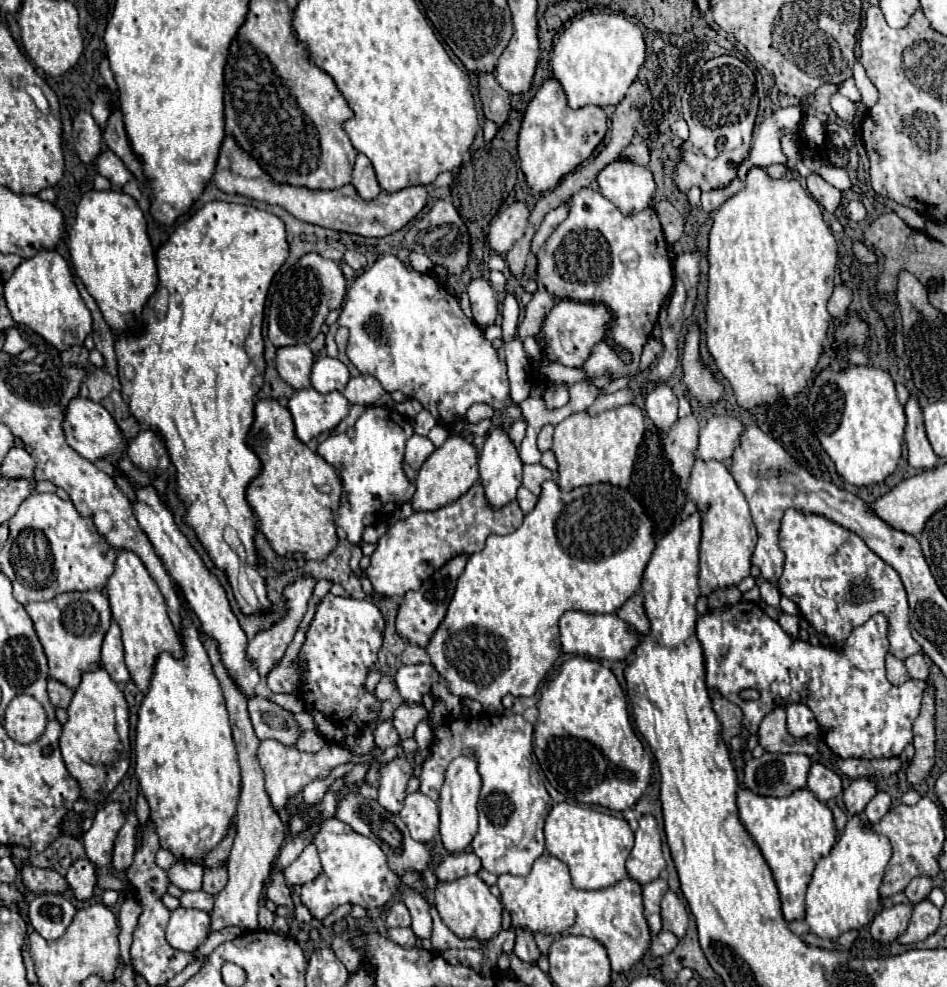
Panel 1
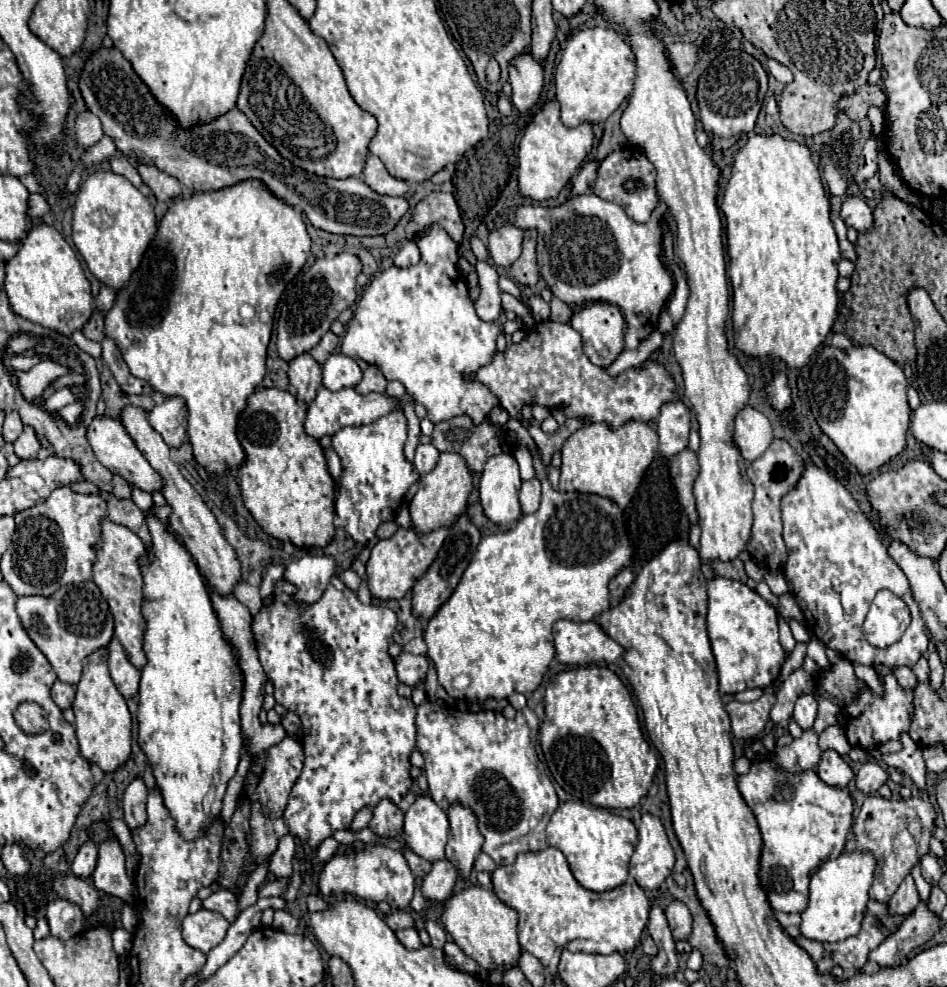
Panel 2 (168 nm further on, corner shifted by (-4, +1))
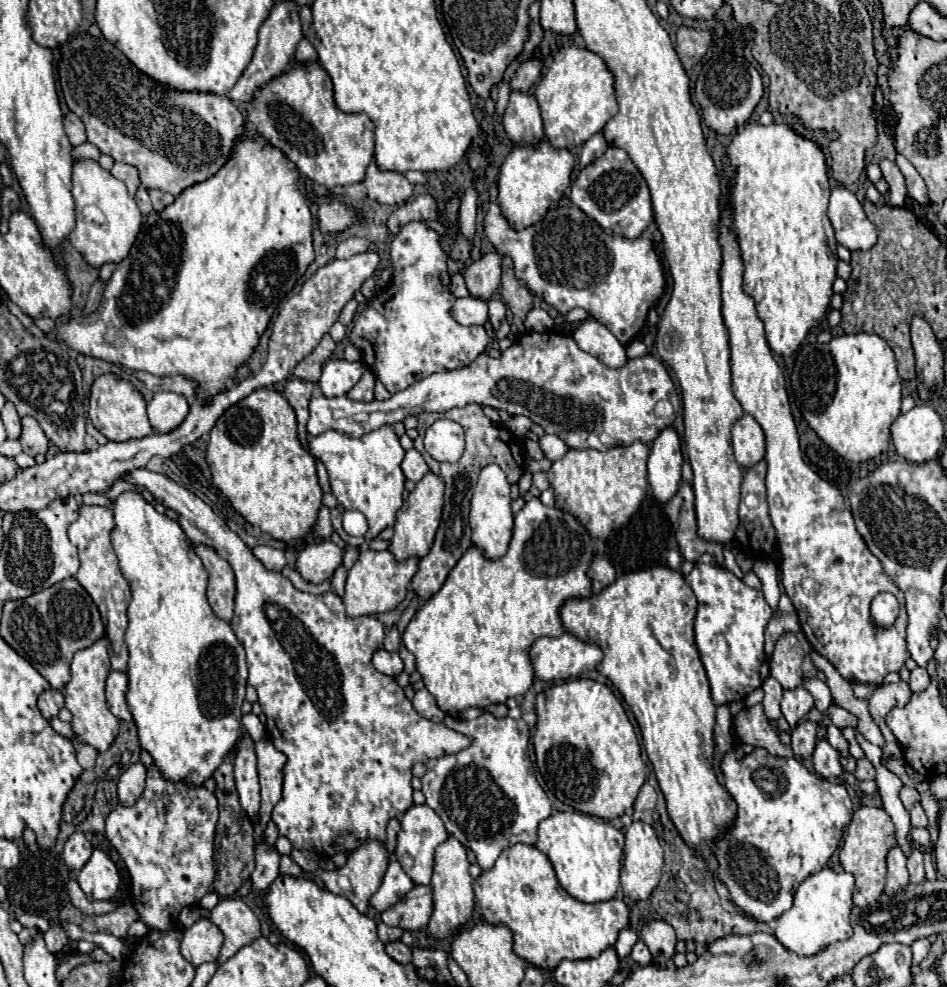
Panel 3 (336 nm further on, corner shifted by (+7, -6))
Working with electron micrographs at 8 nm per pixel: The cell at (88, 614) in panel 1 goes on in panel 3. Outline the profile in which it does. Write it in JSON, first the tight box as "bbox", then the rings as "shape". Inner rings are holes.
{"bbox":[1,579,105,689],"shape":[[[65,579],[41,593],[35,593],[21,601],[7,601],[3,607],[1,637],[27,659],[53,689],[63,689],[71,675],[69,665],[77,651],[91,647],[105,635],[103,621],[89,593],[75,581]]]}

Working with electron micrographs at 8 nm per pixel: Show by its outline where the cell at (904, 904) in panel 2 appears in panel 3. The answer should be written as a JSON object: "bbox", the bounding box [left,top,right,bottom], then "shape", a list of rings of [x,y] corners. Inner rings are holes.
{"bbox":[885,847,909,897],"shape":[[[895,847],[889,851],[887,857],[887,885],[885,885],[885,893],[889,897],[893,897],[895,893],[903,891],[909,885],[909,873],[907,873],[907,859],[903,857],[901,849]]]}

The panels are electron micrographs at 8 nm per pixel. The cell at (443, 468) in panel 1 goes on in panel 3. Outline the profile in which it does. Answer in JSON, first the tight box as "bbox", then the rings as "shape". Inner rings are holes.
{"bbox":[391,471,445,561],"shape":[[[429,471],[409,493],[409,497],[403,501],[403,507],[397,511],[397,523],[395,523],[395,535],[391,539],[391,553],[397,561],[405,561],[407,557],[423,557],[429,553],[439,521],[443,511],[443,495],[445,495],[445,483],[439,475]]]}

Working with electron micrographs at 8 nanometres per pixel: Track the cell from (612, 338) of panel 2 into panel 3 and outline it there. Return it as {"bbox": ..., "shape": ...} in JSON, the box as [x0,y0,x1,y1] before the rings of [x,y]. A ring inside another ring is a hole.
{"bbox":[573,319,627,367],"shape":[[[585,319],[575,331],[573,339],[579,345],[579,349],[595,355],[605,363],[607,367],[623,367],[627,363],[625,347],[617,341],[617,337],[599,321]]]}

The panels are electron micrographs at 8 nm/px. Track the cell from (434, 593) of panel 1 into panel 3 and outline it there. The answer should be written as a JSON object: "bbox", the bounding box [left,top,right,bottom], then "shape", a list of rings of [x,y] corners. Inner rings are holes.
{"bbox":[411,405,525,599],"shape":[[[467,405],[467,407],[461,407],[461,409],[453,409],[453,411],[447,411],[447,413],[425,413],[425,415],[419,415],[419,425],[417,425],[417,431],[419,431],[419,437],[415,441],[415,449],[425,457],[429,469],[433,473],[439,473],[441,479],[445,481],[445,507],[443,507],[443,519],[441,519],[441,525],[437,529],[437,537],[435,537],[435,543],[431,547],[431,551],[419,559],[419,571],[415,573],[413,581],[411,581],[411,589],[415,595],[419,595],[421,599],[429,599],[431,595],[435,595],[445,579],[449,577],[451,569],[457,565],[457,561],[461,559],[461,555],[473,545],[471,543],[471,527],[469,527],[469,499],[471,499],[471,493],[473,493],[473,487],[477,483],[477,473],[481,467],[489,465],[489,463],[497,463],[505,475],[507,475],[507,481],[509,483],[517,483],[521,473],[525,471],[525,461],[523,461],[523,449],[519,445],[519,439],[505,433],[501,427],[493,425],[485,413],[483,413],[483,421],[477,419],[475,411],[477,405]],[[437,419],[451,419],[451,421],[457,421],[463,429],[465,429],[465,439],[467,439],[467,449],[465,453],[461,455],[461,459],[455,463],[455,465],[447,465],[447,463],[439,463],[435,461],[433,457],[427,455],[425,447],[423,447],[423,435],[425,431],[433,425],[433,421]]]}

